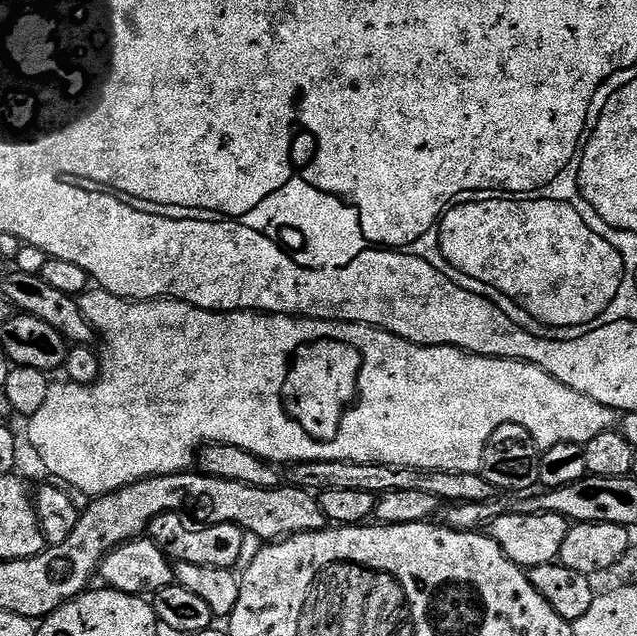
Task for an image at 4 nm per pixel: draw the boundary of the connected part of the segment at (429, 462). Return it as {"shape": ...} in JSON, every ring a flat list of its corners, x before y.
{"shape":[[90,289,80,296,79,299,83,313,87,317,87,321,93,326,94,332,109,346,111,354,117,358,117,363,102,362,99,367,99,374,94,378,92,383,69,383,69,396,65,399,65,407,53,407,49,403,44,403,39,408,39,413,28,416,29,423,29,443,37,450,37,455,41,458,41,463,60,481,66,488,72,489,74,492,82,491,88,497,100,497,109,495,113,491,123,489,127,485,137,483,140,479,149,479,152,475,162,474,165,469,185,469,188,463,194,462,195,456,206,443,226,443,227,445,235,445,239,449,247,449,251,453,255,453,260,459,268,459,274,465,282,465,281,463,289,463,288,465,296,465,299,463,310,463,311,461,347,461,348,463,386,463,387,465,403,465,411,469,427,469,428,471,450,471,451,473,478,473,481,470,481,462,483,461,483,449,487,449,487,441,491,441,491,433,495,433,495,429,499,429,499,425,523,425,523,429,527,429,527,433,531,433,531,437,537,442,538,448,546,449,551,446,559,445,561,442,577,443,584,445,595,441,595,437,599,437,599,433,604,431,612,431,618,426,618,412,613,411,607,405,599,405,599,401,591,401,591,397,587,397,583,393,575,393,575,389,571,389,567,385,563,385,555,377,551,377,542,367,537,367,534,363,523,363,519,359,492,359,486,355,470,355,468,351,461,351,458,347,421,347,417,343,409,343,406,339,395,337,386,331,380,331,377,327,368,327,362,323,334,323,327,319,307,319,304,317,294,317,291,315,270,315,268,313,258,313,255,311,204,311,198,307,193,307,190,303,181,303,177,299,151,299,148,301,130,301,128,299,120,299,111,293,100,289]]}

